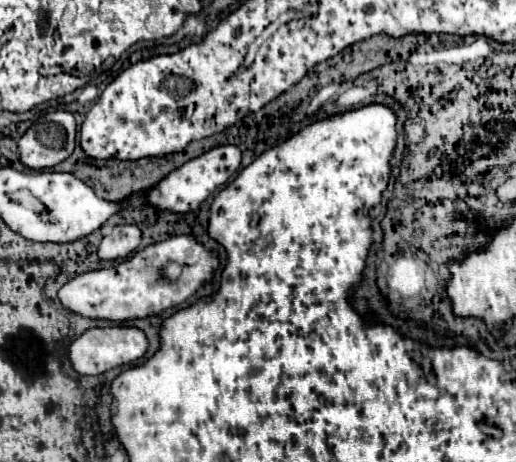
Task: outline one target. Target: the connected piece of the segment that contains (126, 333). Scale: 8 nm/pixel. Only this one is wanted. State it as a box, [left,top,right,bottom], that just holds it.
[68,325,148,375]

